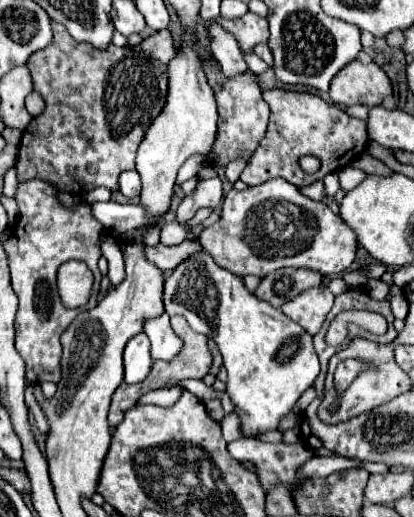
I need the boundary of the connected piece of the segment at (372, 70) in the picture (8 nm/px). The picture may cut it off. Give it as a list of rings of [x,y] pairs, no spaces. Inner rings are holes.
[[[359,59],[351,61],[331,81],[329,97],[333,103],[349,107],[359,101],[383,101],[391,95],[391,81],[387,73],[377,65],[363,65]]]

